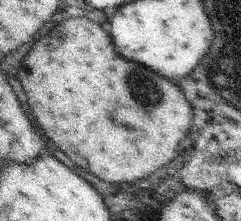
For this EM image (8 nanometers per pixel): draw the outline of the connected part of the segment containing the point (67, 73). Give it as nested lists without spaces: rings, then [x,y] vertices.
[[[71,18],[41,38],[23,58],[19,80],[43,134],[79,168],[113,184],[137,182],[151,176],[177,156],[179,142],[189,130],[193,109],[183,91],[150,68],[115,54],[109,33],[89,18]]]

